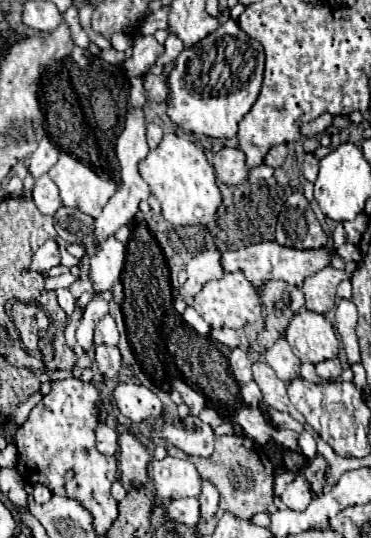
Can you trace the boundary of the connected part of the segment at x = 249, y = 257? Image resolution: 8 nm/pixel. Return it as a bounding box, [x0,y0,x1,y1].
[221,242,331,288]

